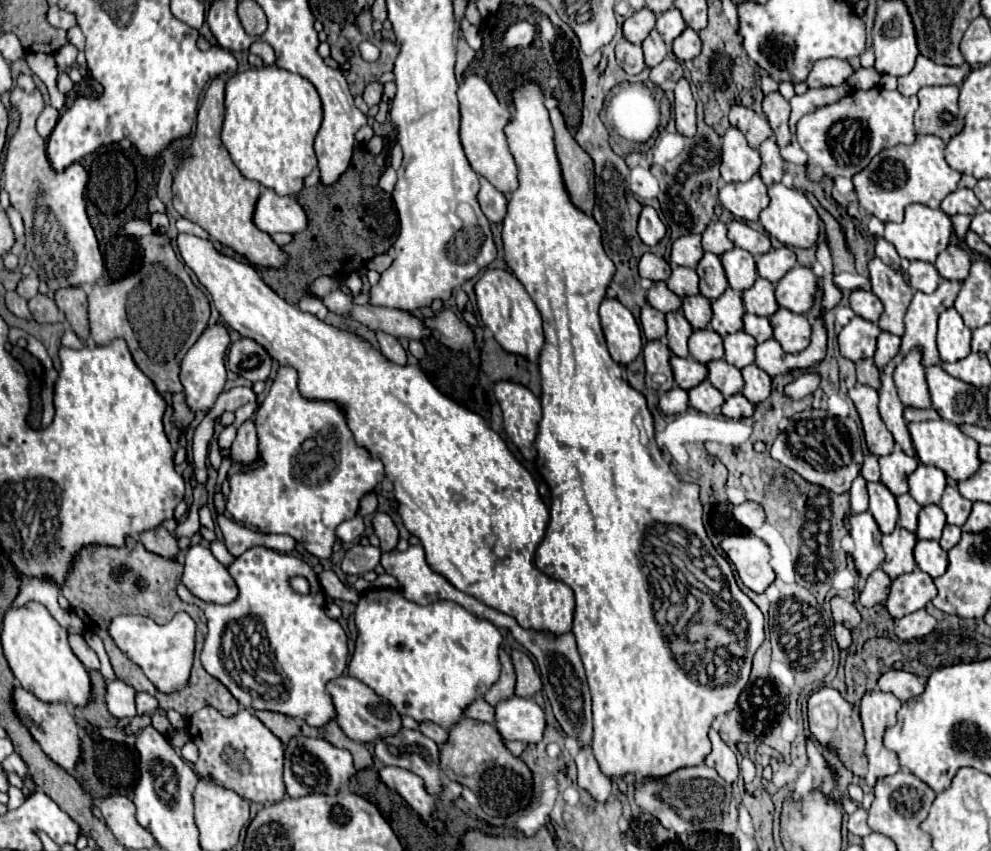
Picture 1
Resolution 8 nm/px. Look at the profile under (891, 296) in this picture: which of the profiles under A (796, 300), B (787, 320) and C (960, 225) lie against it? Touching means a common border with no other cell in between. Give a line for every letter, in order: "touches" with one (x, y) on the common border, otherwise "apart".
A: apart
B: apart
C: apart

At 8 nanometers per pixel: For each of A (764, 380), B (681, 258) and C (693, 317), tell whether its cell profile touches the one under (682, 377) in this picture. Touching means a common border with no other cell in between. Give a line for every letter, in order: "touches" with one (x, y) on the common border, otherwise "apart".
A: apart
B: apart
C: apart

